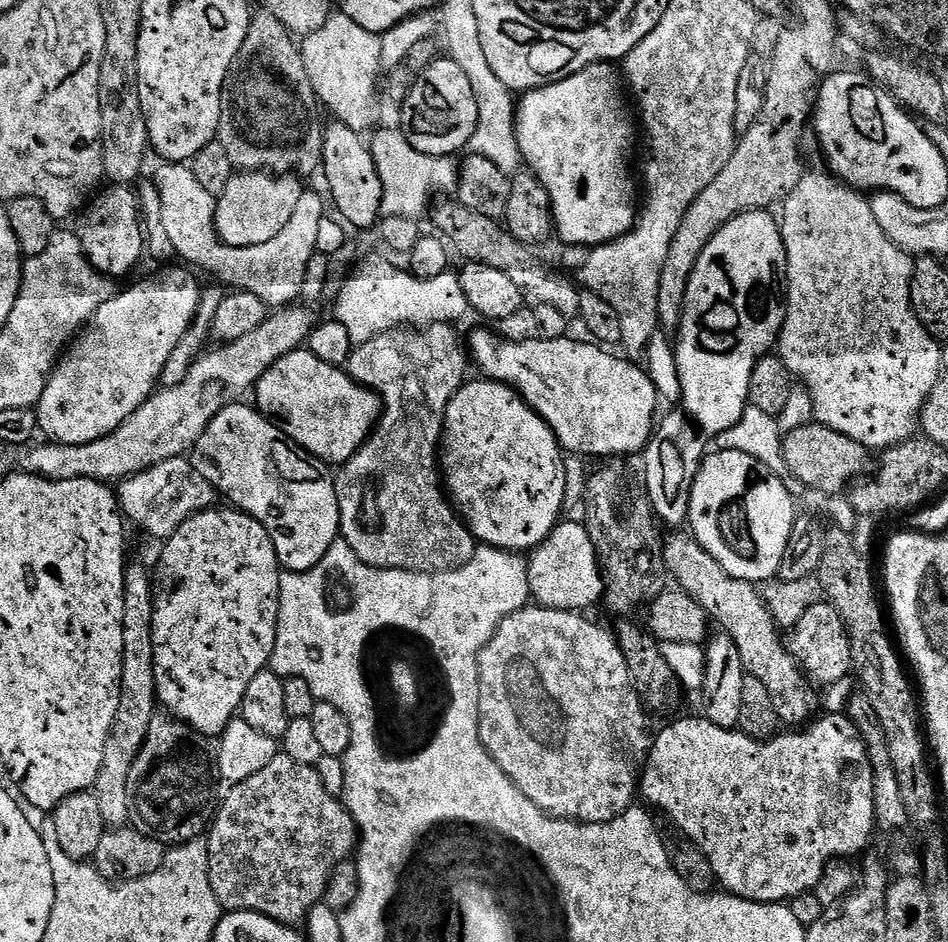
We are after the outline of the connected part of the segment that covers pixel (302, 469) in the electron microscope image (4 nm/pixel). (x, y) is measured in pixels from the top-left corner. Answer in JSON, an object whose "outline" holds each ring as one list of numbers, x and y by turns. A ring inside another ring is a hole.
{"outline":[[244,403,228,404,209,422,205,432,191,448,192,465,223,499,224,496,228,499,225,501,231,502,246,515,253,516,268,531,268,537,274,542,276,557,287,571,308,572,341,535,341,497,338,492,336,496,336,484,328,477,329,469,321,461,289,440,279,424,269,420,251,403]]}

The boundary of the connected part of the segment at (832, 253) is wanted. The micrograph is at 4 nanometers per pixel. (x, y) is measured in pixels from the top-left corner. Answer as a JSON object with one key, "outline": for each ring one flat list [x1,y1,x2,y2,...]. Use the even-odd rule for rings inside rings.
{"outline":[[805,171,803,175,801,175,800,180,794,186,794,190,789,192,787,196,784,197,782,201,782,207,784,209,781,212,778,212,778,223,780,225,780,233,782,234,782,242,784,243,784,262,783,267,785,269,788,268,788,276,786,272,786,307,784,310,784,324,780,327,780,334,778,337,778,357,781,362,785,364,788,368,788,371,791,372,791,375,795,377,797,381,801,385,804,385,808,388,809,394,812,395,812,404,814,410,814,420,817,424,822,424,824,427,829,428,830,430,834,430,838,434,842,434,846,438,850,438,854,442,858,442,859,444,863,444,865,448,869,450,883,450,885,448,893,448,896,444,903,443,904,440,913,439,914,433,912,431,917,431,918,428,918,417,920,414,921,408,924,406,924,401,928,399,928,391,922,386,910,386,910,378,909,375,902,371,901,369,896,367,895,360,891,358,880,358,880,354,876,354,876,344,880,346,880,342,872,342,872,320,904,320,906,316,910,315,912,312,912,274,914,271,913,261,905,254,905,252,901,252,900,249,894,247,890,241,886,238,886,234,884,231,880,229,878,226,878,222,872,216,872,205,869,203,867,199,862,200,855,191,852,191,849,187,846,187,835,175,829,174,827,171,824,172,808,172]]}

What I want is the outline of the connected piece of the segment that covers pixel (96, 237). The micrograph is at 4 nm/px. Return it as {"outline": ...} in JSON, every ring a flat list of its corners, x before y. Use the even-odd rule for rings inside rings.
{"outline":[[113,184,108,188,102,196,97,195,77,217,74,231,84,256,96,270,110,278,121,278,137,264,140,256,143,257,144,234,133,189,129,185]]}

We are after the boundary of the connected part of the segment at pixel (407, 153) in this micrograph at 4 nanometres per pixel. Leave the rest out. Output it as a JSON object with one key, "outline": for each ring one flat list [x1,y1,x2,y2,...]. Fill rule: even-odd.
{"outline":[[399,127,378,128,371,133,373,136,370,147,376,163,376,173,384,187,380,211,384,216,405,216,416,220,423,212,425,215,430,204,428,195,431,192,451,193,455,189,458,179,457,165,452,156,427,156,416,152]]}

